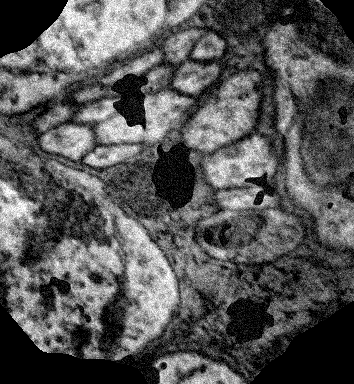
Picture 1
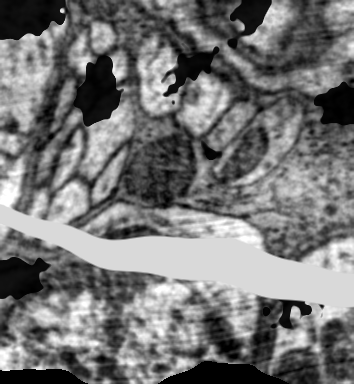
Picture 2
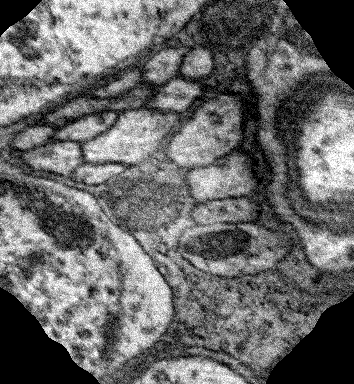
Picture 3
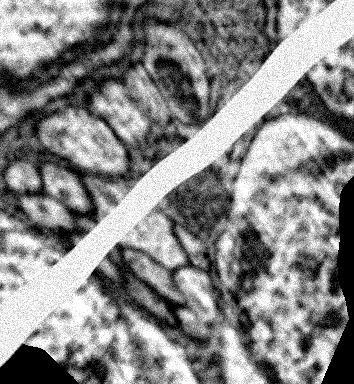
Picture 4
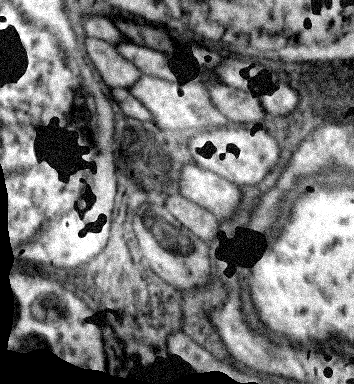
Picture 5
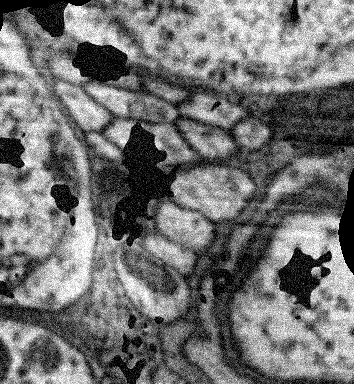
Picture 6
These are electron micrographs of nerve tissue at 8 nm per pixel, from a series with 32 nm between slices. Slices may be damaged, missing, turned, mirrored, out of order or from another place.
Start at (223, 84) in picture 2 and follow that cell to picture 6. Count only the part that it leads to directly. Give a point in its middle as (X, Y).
(187, 227)

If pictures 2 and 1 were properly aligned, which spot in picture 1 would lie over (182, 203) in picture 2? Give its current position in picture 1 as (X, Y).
(142, 224)

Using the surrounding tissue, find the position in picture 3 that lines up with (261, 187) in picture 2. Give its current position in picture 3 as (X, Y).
(209, 280)

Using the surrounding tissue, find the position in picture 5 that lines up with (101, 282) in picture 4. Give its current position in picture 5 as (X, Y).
(207, 43)

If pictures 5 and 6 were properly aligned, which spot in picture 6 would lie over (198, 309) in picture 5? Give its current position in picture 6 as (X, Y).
(187, 349)

